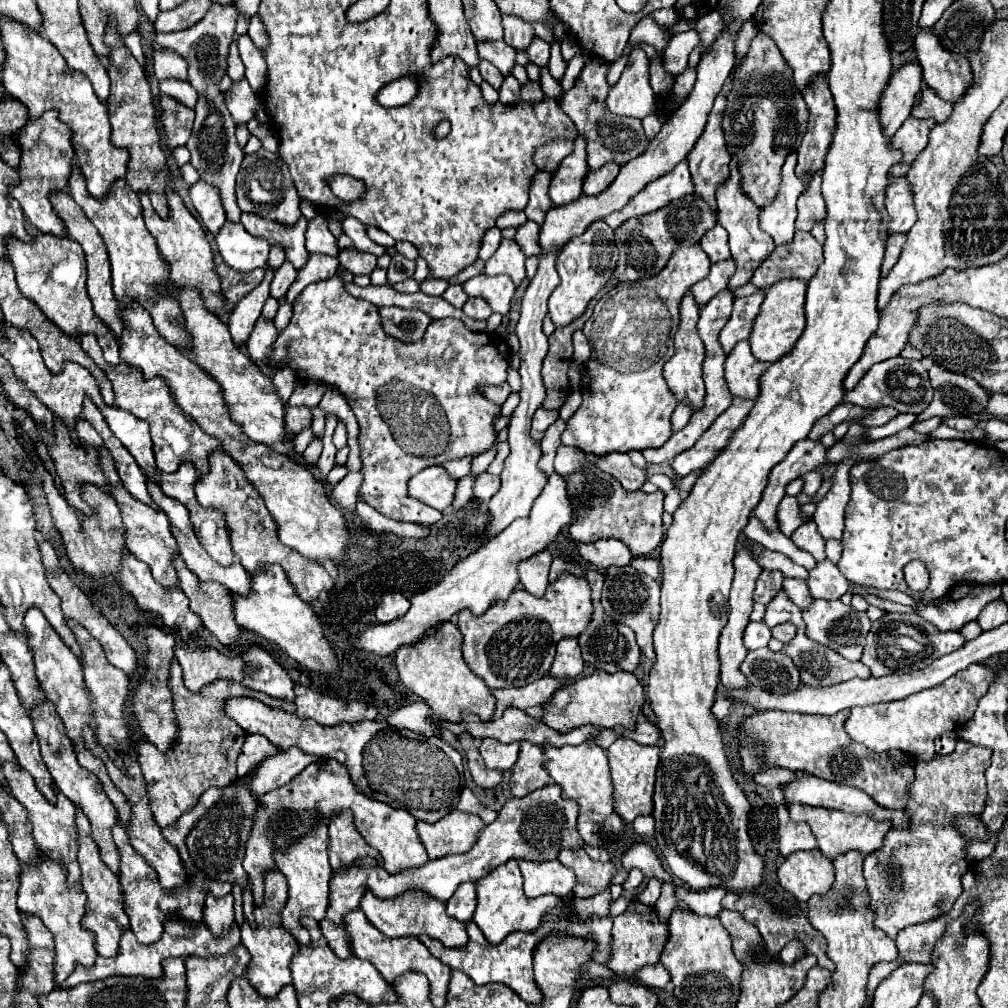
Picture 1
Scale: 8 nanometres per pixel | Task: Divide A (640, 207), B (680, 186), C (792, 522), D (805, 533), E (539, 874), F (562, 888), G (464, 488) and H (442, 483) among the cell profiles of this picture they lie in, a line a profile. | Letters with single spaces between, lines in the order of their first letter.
A B
C
D
E F
G
H

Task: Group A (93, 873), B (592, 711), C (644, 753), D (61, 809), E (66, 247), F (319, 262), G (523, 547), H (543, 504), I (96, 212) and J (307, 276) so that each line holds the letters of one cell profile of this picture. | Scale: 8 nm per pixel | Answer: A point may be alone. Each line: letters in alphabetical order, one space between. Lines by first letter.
A
B
C
D
E
F J
G H
I

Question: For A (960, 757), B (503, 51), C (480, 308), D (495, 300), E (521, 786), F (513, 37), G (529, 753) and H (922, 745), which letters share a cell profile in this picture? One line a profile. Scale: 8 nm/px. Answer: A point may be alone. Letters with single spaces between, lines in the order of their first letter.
A
B
C
D
E G
F
H

